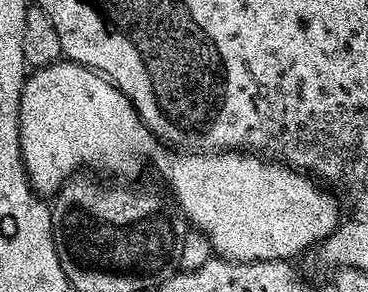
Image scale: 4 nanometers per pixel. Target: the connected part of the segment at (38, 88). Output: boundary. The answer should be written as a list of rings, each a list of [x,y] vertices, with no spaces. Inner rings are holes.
[[[77,60],[66,61],[37,67],[22,85],[18,117],[22,162],[26,166],[26,175],[30,177],[30,187],[39,195],[57,194],[67,178],[73,178],[81,171],[78,170],[81,166],[91,166],[106,174],[138,174],[145,168],[146,162],[151,162],[170,185],[183,216],[194,225],[191,227],[206,237],[217,257],[229,258],[231,262],[294,260],[309,246],[314,248],[321,244],[340,225],[338,202],[333,198],[335,195],[303,171],[277,160],[246,154],[254,152],[179,152],[163,144],[142,123],[142,117],[128,96],[124,96],[124,92],[120,92],[120,88],[116,88],[103,74],[80,65]]]

